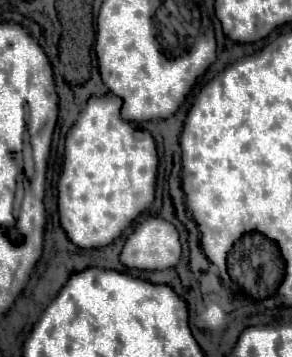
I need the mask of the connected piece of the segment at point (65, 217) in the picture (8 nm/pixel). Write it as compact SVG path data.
M107 93L103 97L91 97L81 111L79 119L65 137L65 159L59 177L59 221L69 241L81 249L101 249L115 241L139 213L143 213L155 197L155 173L157 173L157 149L147 131L133 127L119 115L121 99Z

